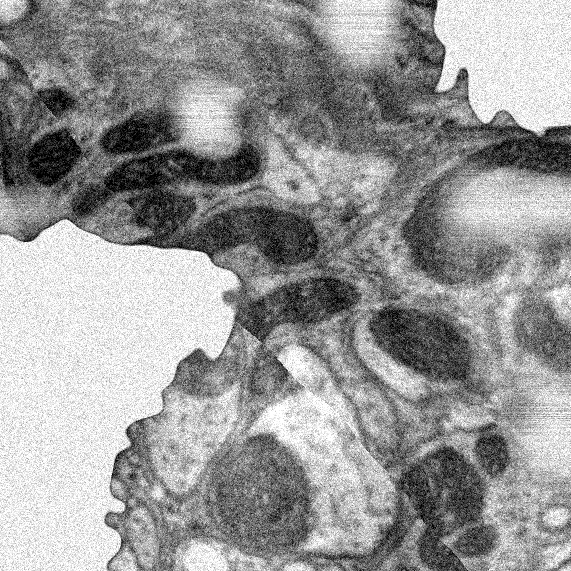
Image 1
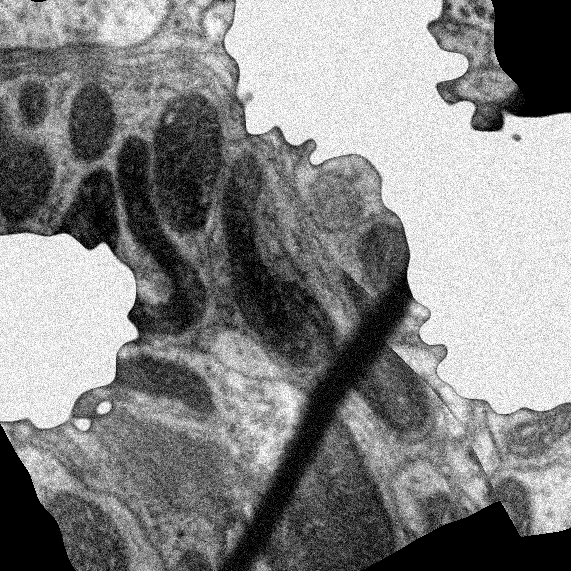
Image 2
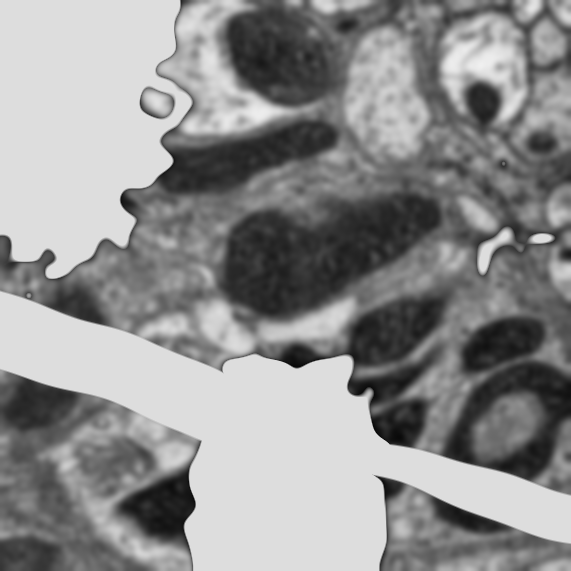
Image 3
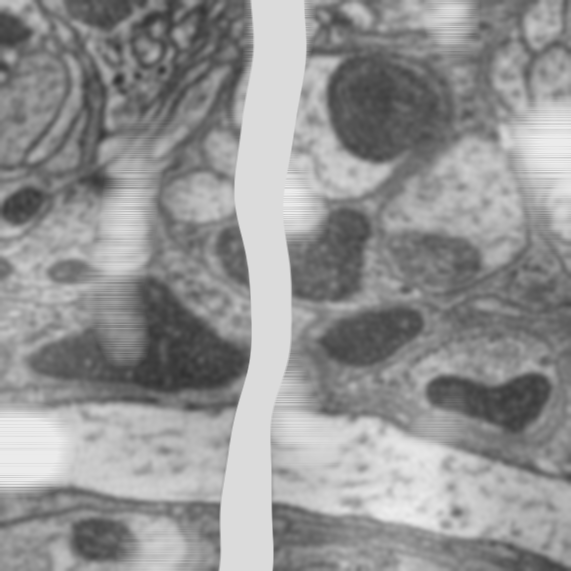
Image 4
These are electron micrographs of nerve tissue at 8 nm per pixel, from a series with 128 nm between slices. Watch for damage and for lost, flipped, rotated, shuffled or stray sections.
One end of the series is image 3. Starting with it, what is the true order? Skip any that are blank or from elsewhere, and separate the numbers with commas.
3, 2, 1, 4

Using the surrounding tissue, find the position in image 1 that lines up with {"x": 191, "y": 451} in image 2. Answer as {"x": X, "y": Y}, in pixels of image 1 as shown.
{"x": 394, "y": 105}

